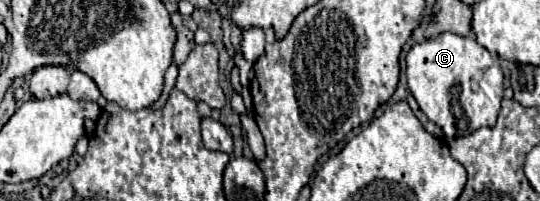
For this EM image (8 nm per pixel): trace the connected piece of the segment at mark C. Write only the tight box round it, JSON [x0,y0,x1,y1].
[406,33,504,137]

